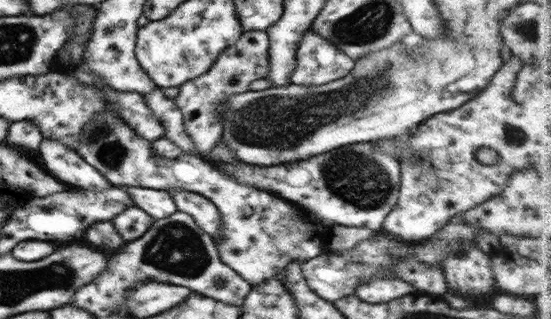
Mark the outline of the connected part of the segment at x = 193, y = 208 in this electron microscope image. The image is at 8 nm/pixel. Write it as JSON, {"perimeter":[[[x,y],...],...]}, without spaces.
{"perimeter":[[[169,189],[169,194],[171,194],[171,198],[173,198],[179,211],[191,215],[195,224],[215,241],[220,240],[221,232],[219,229],[222,228],[223,219],[221,219],[221,213],[212,201],[203,195],[197,195],[191,191],[181,191],[181,189]]]}

